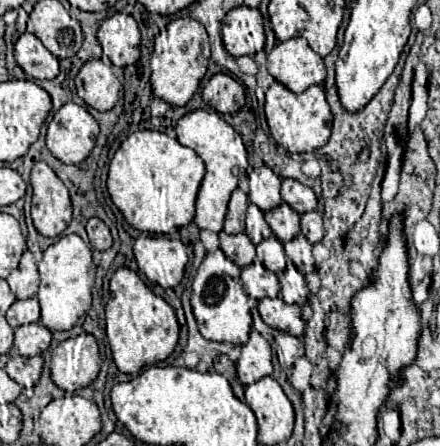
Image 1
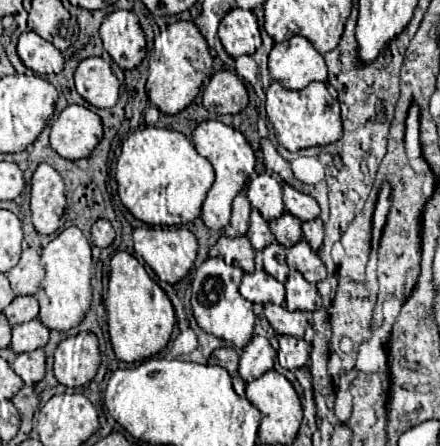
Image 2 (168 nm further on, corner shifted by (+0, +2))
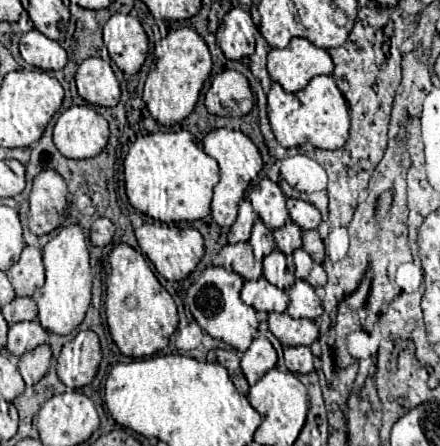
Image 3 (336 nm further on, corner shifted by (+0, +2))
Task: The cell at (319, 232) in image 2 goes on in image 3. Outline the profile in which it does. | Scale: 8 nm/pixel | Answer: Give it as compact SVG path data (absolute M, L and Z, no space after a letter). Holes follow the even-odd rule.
M304 230L302 232L302 248L316 260L316 262L322 262L324 260L324 244L322 244L322 238L318 234L318 230Z

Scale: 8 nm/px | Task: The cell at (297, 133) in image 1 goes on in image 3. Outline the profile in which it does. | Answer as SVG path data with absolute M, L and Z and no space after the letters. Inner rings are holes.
M316 76L308 82L304 90L292 94L284 92L280 84L272 84L268 92L268 118L278 144L284 148L298 148L302 144L312 144L314 148L338 150L348 140L350 128L348 104L338 86L334 84L332 76Z

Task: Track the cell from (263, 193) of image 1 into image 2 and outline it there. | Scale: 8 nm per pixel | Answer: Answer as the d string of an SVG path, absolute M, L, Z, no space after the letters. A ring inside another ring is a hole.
M270 174L256 176L246 192L250 204L262 214L264 220L276 220L284 212L282 202L282 186Z

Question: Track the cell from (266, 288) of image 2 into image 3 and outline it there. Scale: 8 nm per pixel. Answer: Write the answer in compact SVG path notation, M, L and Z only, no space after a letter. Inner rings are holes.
M264 276L258 280L246 280L242 288L242 302L264 312L286 312L288 294L272 286Z

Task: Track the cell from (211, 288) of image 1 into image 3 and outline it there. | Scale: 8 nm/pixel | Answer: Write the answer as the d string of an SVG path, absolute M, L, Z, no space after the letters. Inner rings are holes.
M208 266L202 270L198 280L188 288L188 294L186 294L188 308L196 318L196 322L200 324L200 328L208 332L212 338L224 340L238 352L246 352L246 348L250 346L258 330L256 310L246 306L240 300L242 284L244 284L244 278L238 276L236 272L228 272L222 266Z

